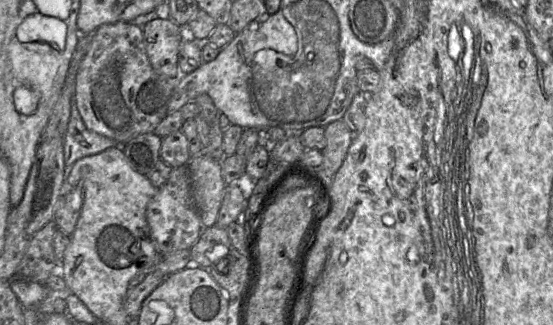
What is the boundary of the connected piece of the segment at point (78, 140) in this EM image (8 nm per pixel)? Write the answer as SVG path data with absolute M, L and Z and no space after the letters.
M73 96L71 114L64 135L64 165L72 166L83 157L98 154L117 145L119 143L114 139L90 131L86 127Z

